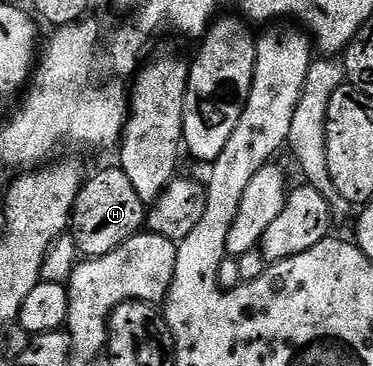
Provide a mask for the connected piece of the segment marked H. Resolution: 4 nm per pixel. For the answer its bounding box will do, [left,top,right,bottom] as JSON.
[71,168,145,258]

